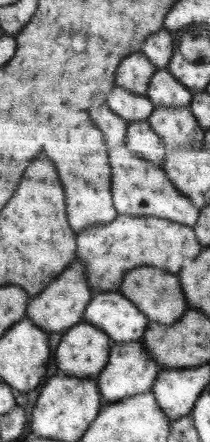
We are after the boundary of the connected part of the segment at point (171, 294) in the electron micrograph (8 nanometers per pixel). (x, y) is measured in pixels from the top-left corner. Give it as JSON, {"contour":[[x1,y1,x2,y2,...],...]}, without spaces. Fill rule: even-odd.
{"contour":[[143,265,132,269,126,273,119,291,134,302,147,315,149,321,155,321,161,325,173,325,189,308,181,279,175,273,167,273,165,269,159,269,159,267]]}

